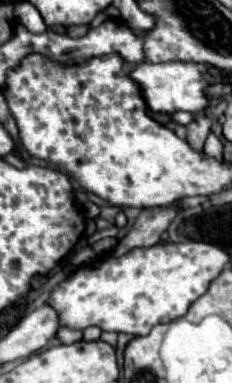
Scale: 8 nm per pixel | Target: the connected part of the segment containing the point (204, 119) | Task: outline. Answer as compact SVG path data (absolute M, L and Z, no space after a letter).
M204 114L200 118L196 118L192 124L186 126L186 142L196 150L202 152L204 148L204 140L210 134L210 118Z

